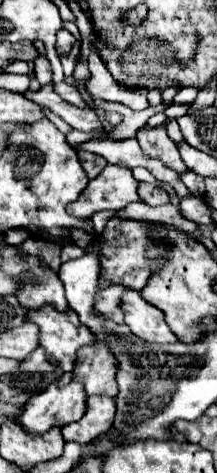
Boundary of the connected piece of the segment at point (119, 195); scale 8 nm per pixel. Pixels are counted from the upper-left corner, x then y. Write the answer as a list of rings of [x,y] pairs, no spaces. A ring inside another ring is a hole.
[[[106,166],[94,180],[88,182],[88,186],[80,192],[80,198],[76,202],[68,204],[68,212],[76,218],[92,218],[94,212],[100,210],[122,210],[130,202],[138,202],[138,180],[134,180],[132,170],[122,166]]]

